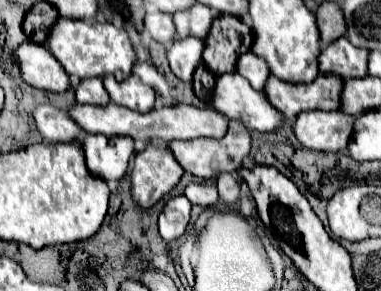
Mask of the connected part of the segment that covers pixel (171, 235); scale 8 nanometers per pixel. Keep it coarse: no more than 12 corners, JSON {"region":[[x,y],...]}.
{"region":[[185,195],[167,201],[159,215],[165,243],[183,237],[191,203]]}

